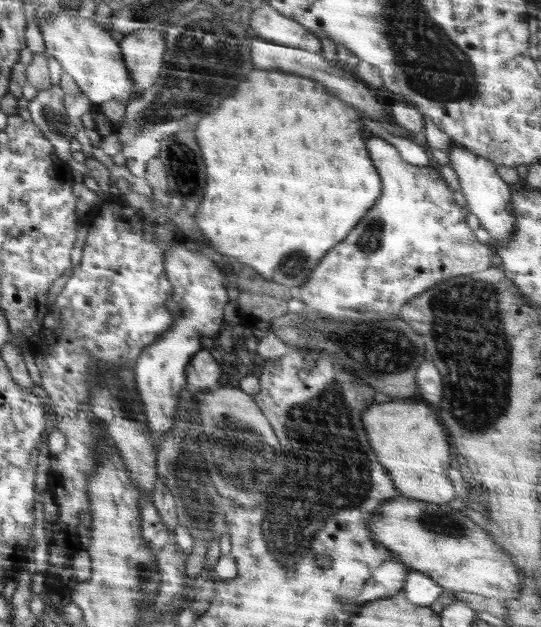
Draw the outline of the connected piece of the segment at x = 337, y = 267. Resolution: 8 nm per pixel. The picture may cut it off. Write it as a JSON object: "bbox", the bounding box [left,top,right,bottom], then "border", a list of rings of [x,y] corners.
{"bbox":[295,137,491,322],"border":[[[380,137],[366,140],[369,157],[381,178],[381,194],[361,222],[349,236],[327,251],[303,285],[297,287],[295,297],[305,304],[304,312],[319,314],[325,322],[369,322],[369,320],[397,320],[402,306],[411,298],[423,294],[431,286],[487,270],[491,267],[491,243],[480,243],[467,225],[463,208],[453,199],[453,190],[430,166],[405,162],[397,148]]]}

